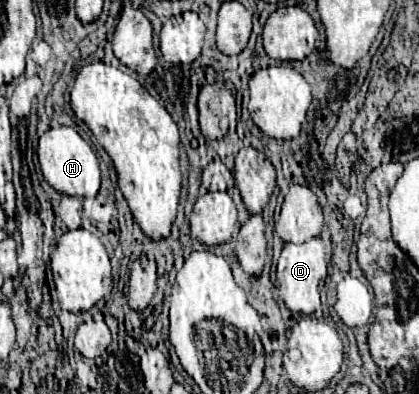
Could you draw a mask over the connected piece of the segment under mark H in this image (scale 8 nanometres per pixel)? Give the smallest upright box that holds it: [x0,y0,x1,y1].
[38,126,102,198]

